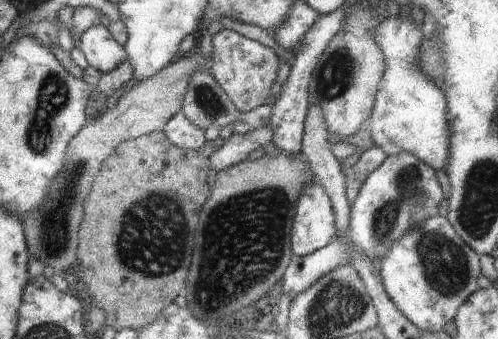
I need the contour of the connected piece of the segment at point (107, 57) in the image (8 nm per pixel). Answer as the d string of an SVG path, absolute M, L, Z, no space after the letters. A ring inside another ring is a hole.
M94 24L84 32L79 48L84 53L89 67L96 68L103 74L112 72L128 60L125 48L116 42L109 28L102 24Z

